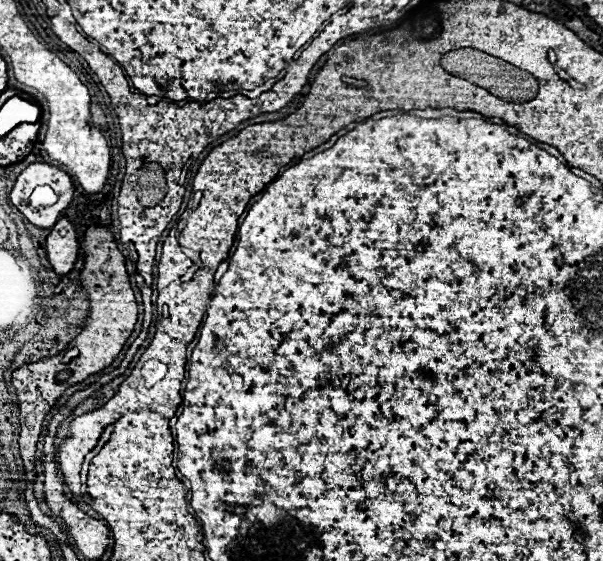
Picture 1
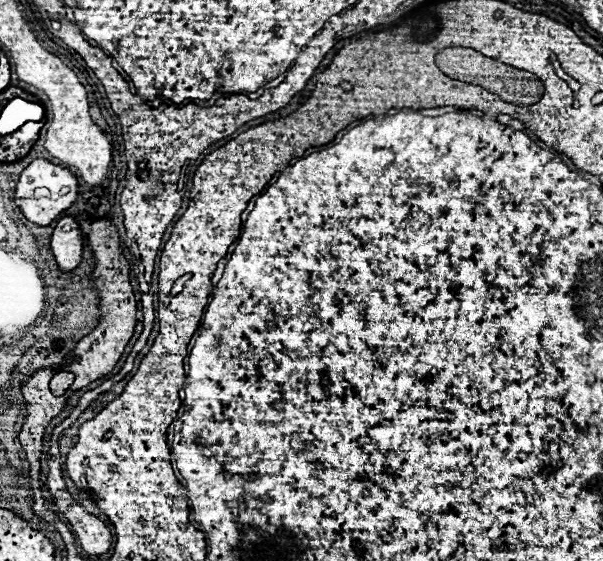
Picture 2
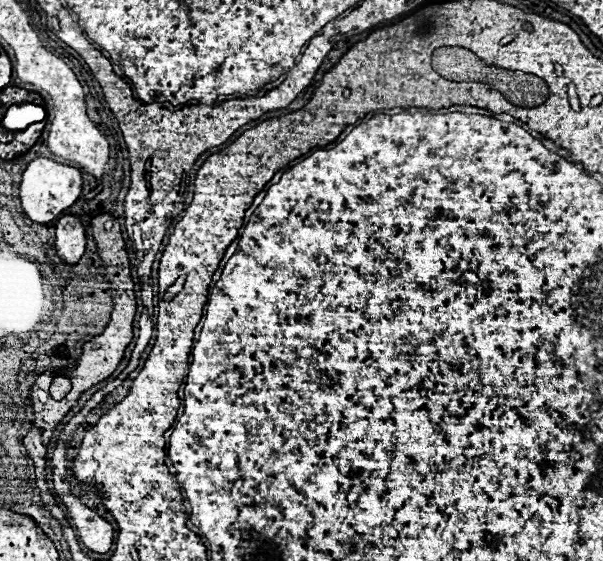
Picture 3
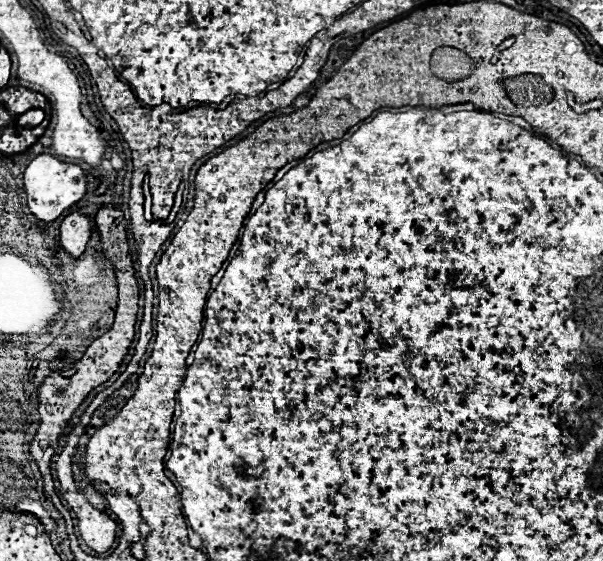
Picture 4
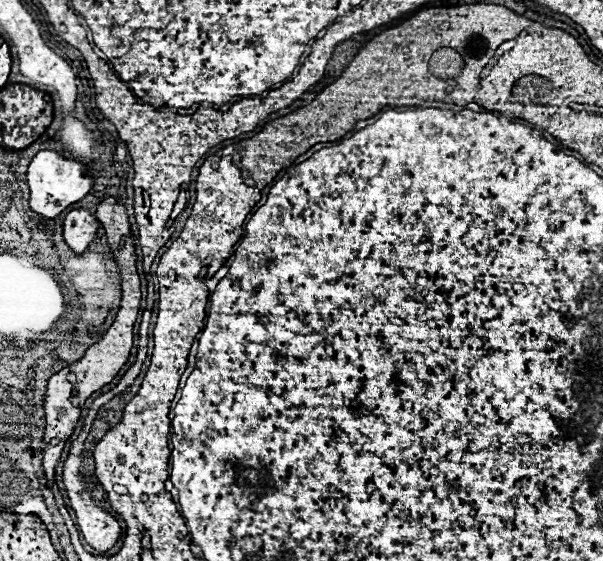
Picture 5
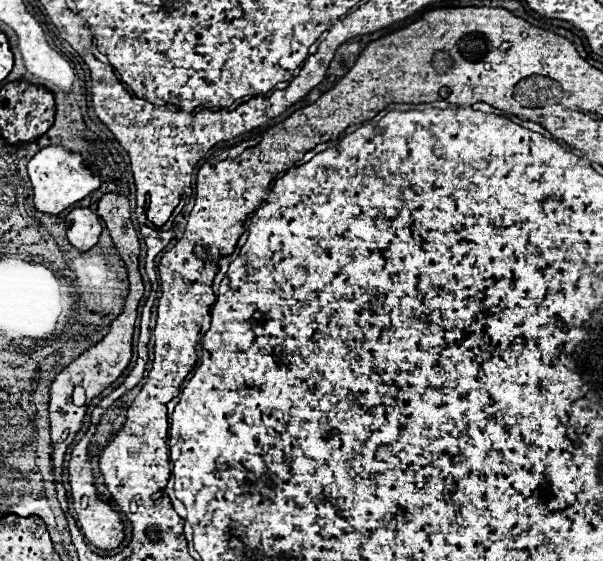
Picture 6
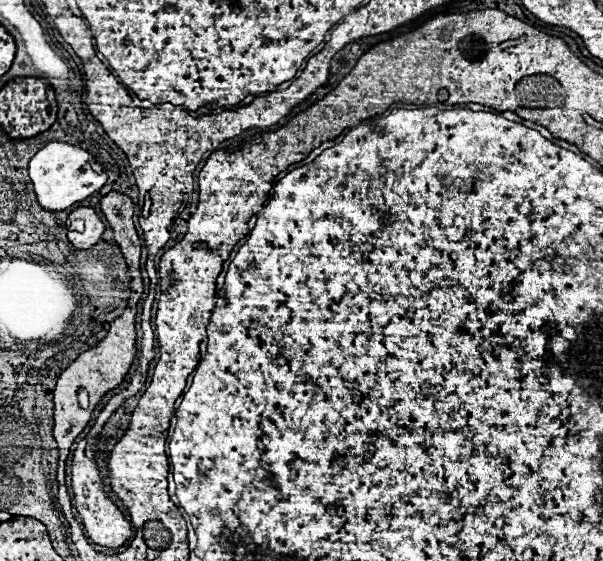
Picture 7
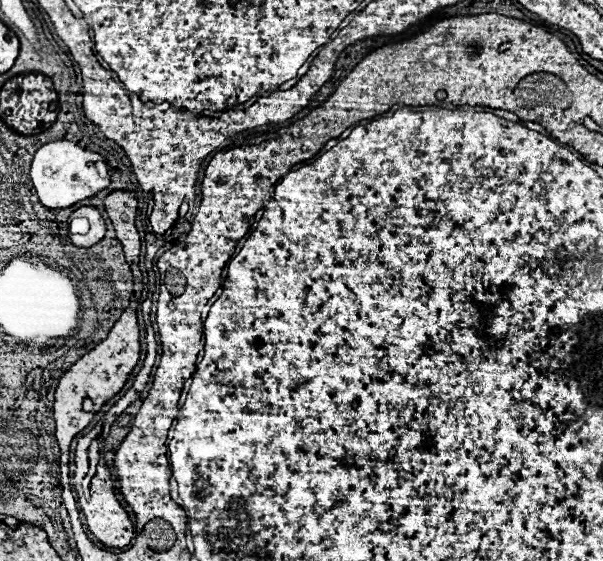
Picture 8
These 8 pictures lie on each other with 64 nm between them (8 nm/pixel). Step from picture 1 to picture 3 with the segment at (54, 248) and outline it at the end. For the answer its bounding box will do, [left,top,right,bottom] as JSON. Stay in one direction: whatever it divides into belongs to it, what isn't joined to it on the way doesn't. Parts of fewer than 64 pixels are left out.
[56,216,86,264]

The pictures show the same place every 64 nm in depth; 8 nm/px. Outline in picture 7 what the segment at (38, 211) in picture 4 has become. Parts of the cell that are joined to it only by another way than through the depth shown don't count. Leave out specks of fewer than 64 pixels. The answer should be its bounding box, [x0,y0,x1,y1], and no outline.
[28,142,106,212]

